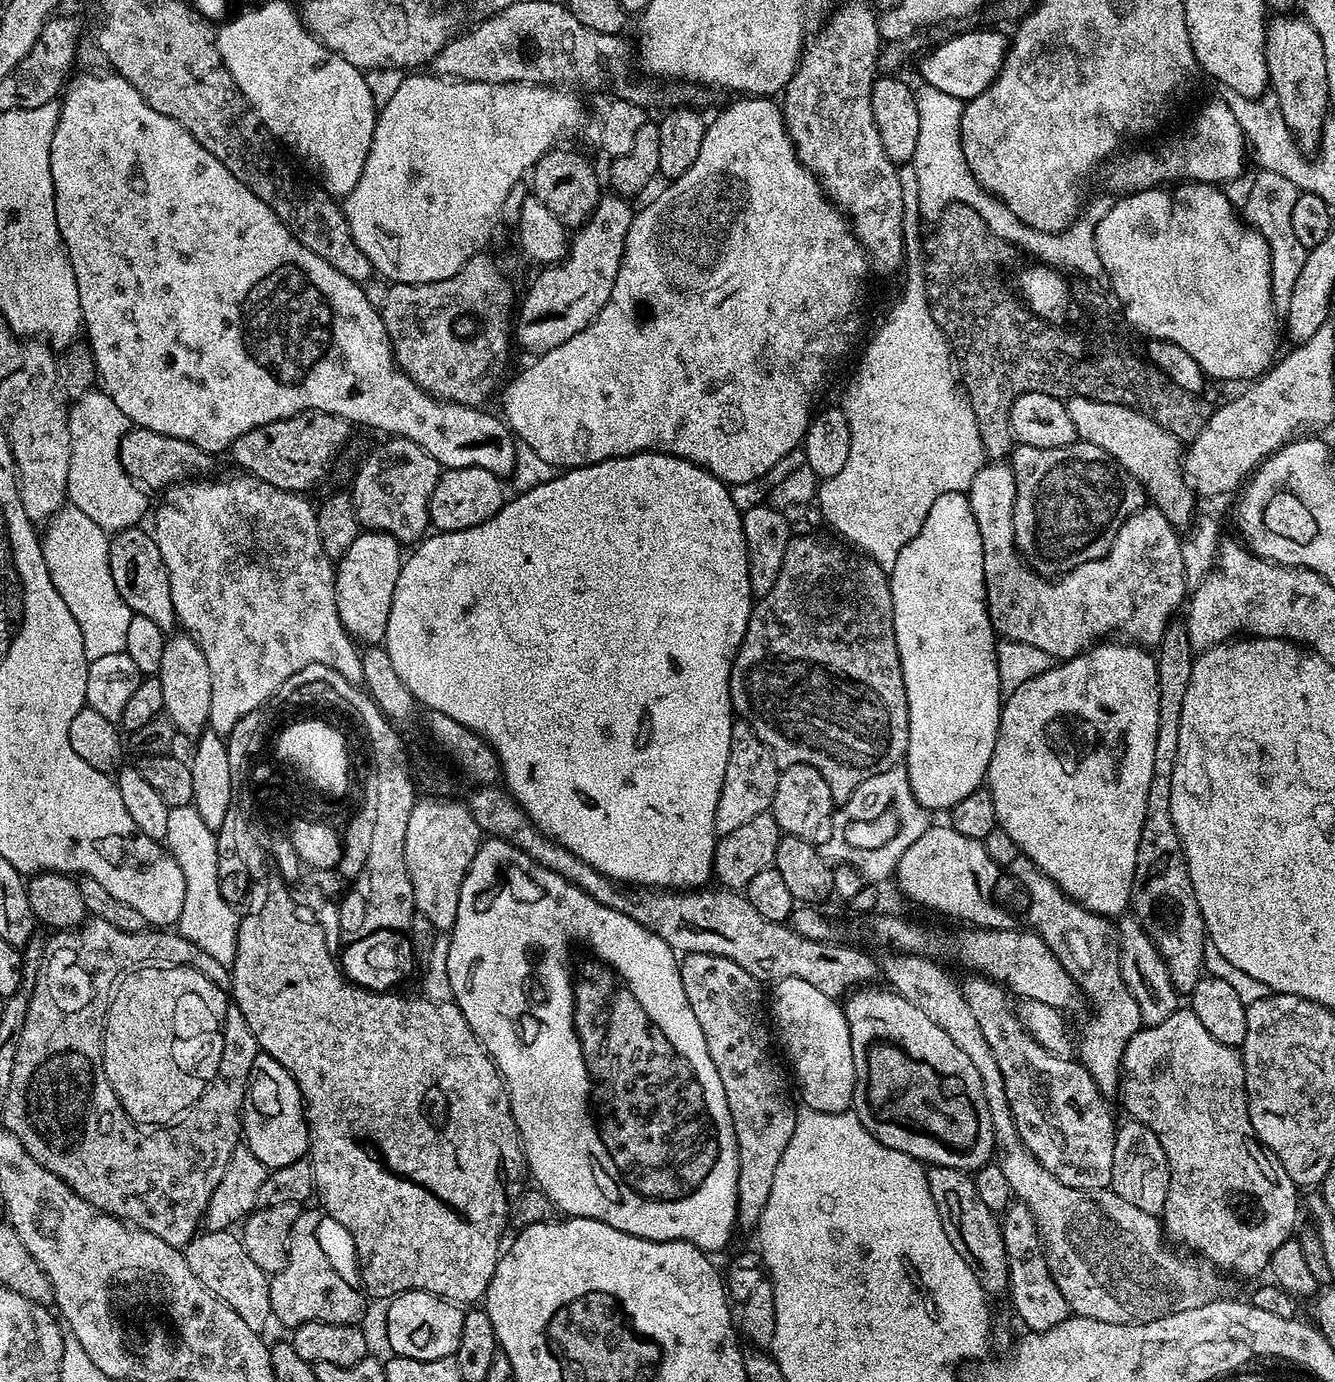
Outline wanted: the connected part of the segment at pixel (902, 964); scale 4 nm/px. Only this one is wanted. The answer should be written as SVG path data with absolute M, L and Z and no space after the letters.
M893 953L892 956L881 959L881 973L888 978L891 991L897 992L910 1006L918 1006L934 1026L942 1026L946 1034L974 1062L974 1070L978 1070L978 1078L982 1078L986 1106L990 1110L990 1122L996 1135L996 1148L998 1149L998 1163L1010 1182L1013 1193L1017 1197L1028 1196L1028 1168L1036 1172L1039 1166L1035 1156L1028 1151L1024 1141L1020 1139L1016 1123L1010 1110L1010 1102L1006 1098L1006 1090L1002 1082L1002 1070L998 1070L998 1062L994 1062L994 1050L986 1042L982 1026L978 1026L978 1018L974 1018L970 1004L966 1002L961 985L952 978L946 969L940 968L936 963L926 959L919 953Z

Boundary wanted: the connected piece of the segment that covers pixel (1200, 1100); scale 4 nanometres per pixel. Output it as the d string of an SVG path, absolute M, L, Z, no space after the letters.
M1178 1010L1166 1018L1166 1022L1158 1022L1141 1027L1140 1031L1134 1033L1124 1051L1124 1062L1122 1075L1120 1077L1119 1099L1124 1099L1124 1108L1127 1115L1133 1120L1141 1120L1162 1142L1164 1152L1168 1155L1168 1168L1172 1172L1172 1181L1166 1194L1164 1211L1162 1213L1162 1227L1169 1241L1177 1245L1185 1244L1185 1249L1199 1254L1203 1259L1215 1265L1221 1273L1233 1272L1236 1276L1256 1276L1260 1271L1267 1269L1272 1262L1272 1255L1278 1250L1278 1246L1285 1244L1293 1235L1292 1227L1296 1224L1296 1192L1297 1185L1292 1183L1290 1174L1271 1155L1267 1148L1261 1144L1256 1136L1254 1126L1250 1122L1248 1113L1248 1096L1244 1092L1244 1061L1241 1053L1236 1048L1226 1046L1198 1022L1198 1018L1191 1010Z

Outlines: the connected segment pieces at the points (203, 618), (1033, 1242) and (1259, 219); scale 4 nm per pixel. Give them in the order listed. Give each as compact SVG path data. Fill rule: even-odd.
M240 474L238 476L240 477L237 480L220 480L217 484L181 482L171 485L163 493L165 504L156 512L156 532L154 531L156 545L168 571L167 595L172 596L172 608L176 611L177 618L184 623L183 631L195 638L200 649L206 654L206 666L210 666L212 697L210 698L208 728L222 737L227 737L241 720L251 717L253 712L264 708L277 695L283 684L303 668L311 669L313 666L329 668L342 674L342 678L346 678L355 685L359 685L364 679L361 649L340 621L336 605L334 562L328 557L326 550L322 550L322 538L318 538L317 509L314 504L303 500L306 498L295 492L277 491L274 486L266 484L254 475Z
M1013 1202L1002 1216L1004 1245L1008 1250L1008 1284L1012 1304L1028 1332L1045 1332L1068 1319L1070 1309L1054 1282L1044 1254L1044 1242L1036 1220L1025 1204Z
M1263 170L1257 171L1252 185L1248 188L1248 201L1244 204L1243 215L1248 215L1247 223L1260 233L1260 238L1268 247L1268 278L1272 284L1270 303L1277 317L1287 317L1290 310L1290 294L1294 290L1294 282L1298 282L1298 274L1302 274L1302 266L1308 257L1308 249L1298 242L1294 234L1291 214L1298 195L1298 189L1290 178L1282 178L1282 174L1274 174Z

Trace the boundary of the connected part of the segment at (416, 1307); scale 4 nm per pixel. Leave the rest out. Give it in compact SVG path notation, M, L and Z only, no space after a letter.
M402 1292L387 1301L388 1317L384 1332L395 1355L415 1360L446 1360L455 1357L462 1338L465 1309L461 1305L443 1300L429 1292Z

